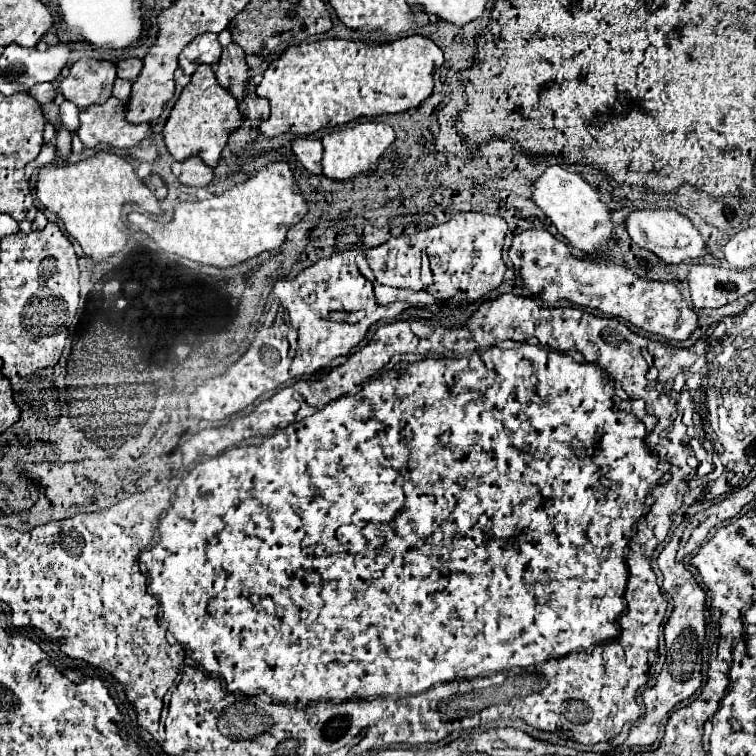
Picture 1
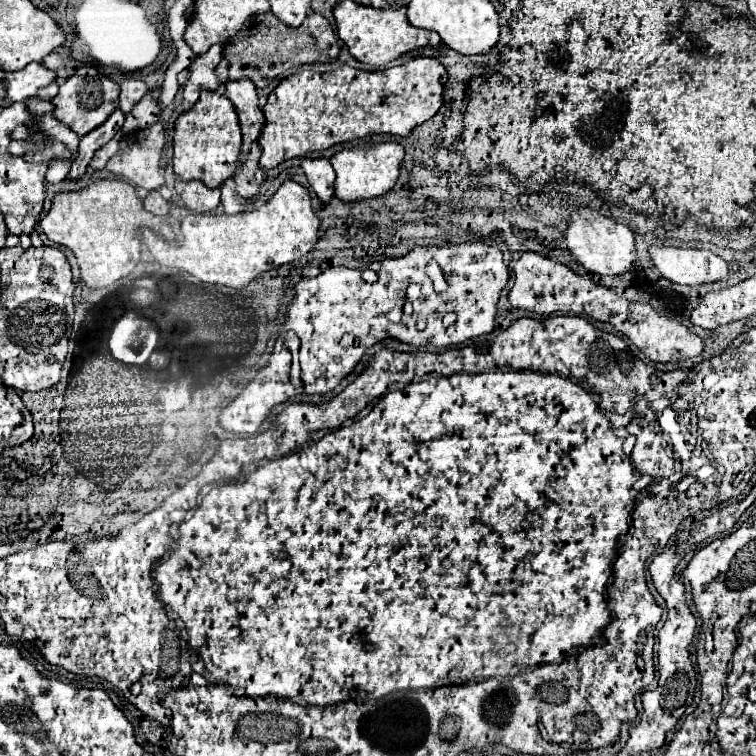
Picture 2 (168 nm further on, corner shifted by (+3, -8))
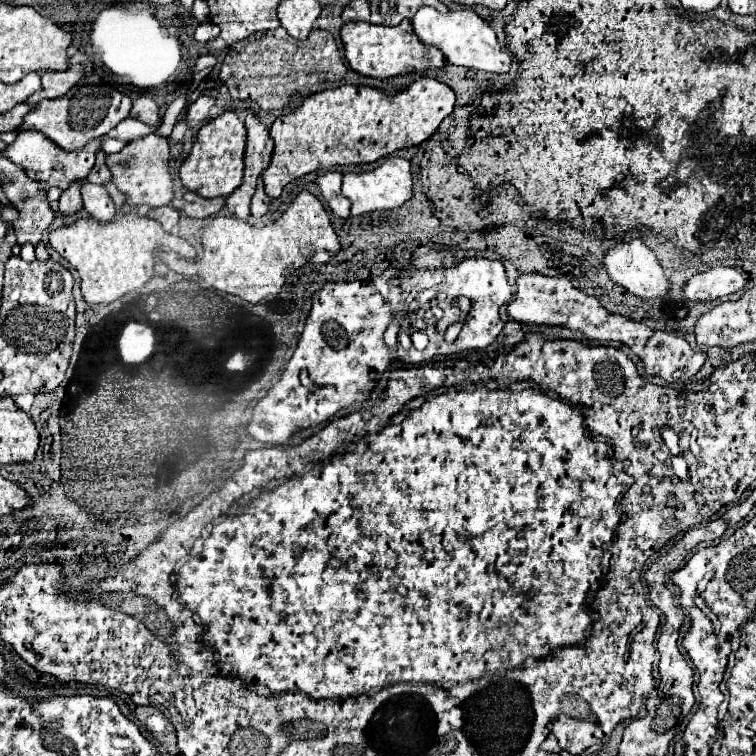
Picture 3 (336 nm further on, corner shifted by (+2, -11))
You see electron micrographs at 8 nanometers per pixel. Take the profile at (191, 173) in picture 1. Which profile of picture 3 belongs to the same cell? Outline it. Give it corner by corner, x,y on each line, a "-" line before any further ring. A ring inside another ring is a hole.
185,192
183,198
185,198
183,214
187,214
189,218
199,218
199,220
217,214
225,206
225,198
203,198
193,192

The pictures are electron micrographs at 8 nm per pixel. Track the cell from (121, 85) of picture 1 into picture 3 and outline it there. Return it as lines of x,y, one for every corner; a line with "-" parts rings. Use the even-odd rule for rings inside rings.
83,182
71,184
71,188
67,188
67,190
61,194
61,198
59,198
59,208
57,208
59,214
69,216
69,214
79,214
79,212
83,210
81,192
79,192
81,186
83,186

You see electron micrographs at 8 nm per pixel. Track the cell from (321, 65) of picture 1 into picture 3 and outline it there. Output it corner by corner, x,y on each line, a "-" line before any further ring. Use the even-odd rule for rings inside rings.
427,76
397,94
351,84
317,92
305,98
299,108
273,122
271,138
275,150
263,174
265,192
271,198
279,198
289,182
309,172
329,170
333,166
371,164
401,148
419,146
435,134
443,118
453,112
453,106
455,92

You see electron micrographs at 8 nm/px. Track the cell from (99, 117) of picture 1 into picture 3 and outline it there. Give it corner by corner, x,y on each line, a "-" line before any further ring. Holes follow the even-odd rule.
97,152
97,162
95,162
93,170
89,172
87,182
93,182
93,184
107,184
107,182
111,182
111,172
109,172
109,168
105,164
105,154

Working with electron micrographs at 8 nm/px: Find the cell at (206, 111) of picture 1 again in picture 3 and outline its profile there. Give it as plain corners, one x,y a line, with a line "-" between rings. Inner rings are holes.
229,110
221,116
217,116
215,120
211,120
209,124
205,124
199,130
199,136
193,144
191,154
187,156
187,160
183,162
183,166
179,170
183,186
191,192
201,194
203,198
215,198
215,196
227,198
229,194
233,194
233,190
239,188
243,182
245,140
247,140
247,132
237,116
237,112

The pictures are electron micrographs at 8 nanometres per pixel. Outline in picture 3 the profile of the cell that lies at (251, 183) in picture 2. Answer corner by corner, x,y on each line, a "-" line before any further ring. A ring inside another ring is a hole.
259,180
257,184
257,190
255,190
255,196
251,200
251,216
253,218
263,218
267,212
269,212
269,204
271,204
271,198
267,196
265,188
263,188
263,182

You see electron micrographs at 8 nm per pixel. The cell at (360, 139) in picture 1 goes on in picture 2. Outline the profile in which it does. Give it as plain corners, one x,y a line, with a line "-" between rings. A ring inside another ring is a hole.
396,141
366,143
360,147
350,147
334,153
330,157
330,163
336,171
334,195
342,201
356,201
356,199
370,199
370,197
384,195
394,187
398,179
398,167
402,157
404,157
404,149

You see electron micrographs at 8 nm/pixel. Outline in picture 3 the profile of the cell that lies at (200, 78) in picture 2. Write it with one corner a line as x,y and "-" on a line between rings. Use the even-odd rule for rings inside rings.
199,98
197,102
193,102
191,108
189,108
189,112
187,112
187,126
193,128
201,120
205,120
209,116
209,110
211,110
213,104
215,104
213,98

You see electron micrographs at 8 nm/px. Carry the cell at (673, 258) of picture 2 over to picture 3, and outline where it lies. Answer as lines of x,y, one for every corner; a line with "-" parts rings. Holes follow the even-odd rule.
713,266
685,284
685,296
697,302
711,302
739,292
741,288
745,288
745,284
747,276
743,276
739,270
727,266

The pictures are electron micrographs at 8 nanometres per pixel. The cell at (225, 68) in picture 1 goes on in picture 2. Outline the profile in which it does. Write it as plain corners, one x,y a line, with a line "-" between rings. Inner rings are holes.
240,79
240,81
226,81
226,97
234,103
240,125
242,125
242,153
240,153
240,161
244,161
250,143
258,139
260,131
262,131
262,123
264,123
264,113
260,111
258,105
258,95
256,95
256,87
252,81

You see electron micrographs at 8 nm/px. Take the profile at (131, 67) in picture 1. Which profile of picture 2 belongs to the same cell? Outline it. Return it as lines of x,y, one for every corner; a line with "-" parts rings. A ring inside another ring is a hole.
126,75
120,83
120,109
124,113
130,113
130,109
142,99
142,95
148,91
146,83
138,79
136,75

